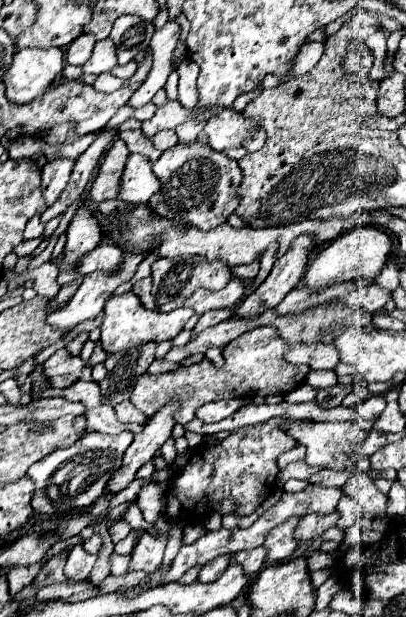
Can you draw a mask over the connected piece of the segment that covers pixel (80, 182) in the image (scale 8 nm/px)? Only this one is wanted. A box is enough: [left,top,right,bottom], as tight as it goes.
[42,128,118,224]

